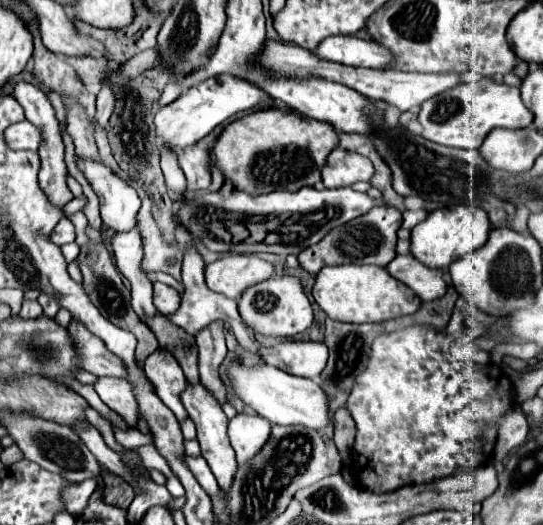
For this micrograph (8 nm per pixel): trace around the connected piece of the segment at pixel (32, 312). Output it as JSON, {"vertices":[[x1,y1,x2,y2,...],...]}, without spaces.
{"vertices":[[23,301,23,309,21,309,21,317,27,317,27,319,35,319,43,313,39,301]]}

